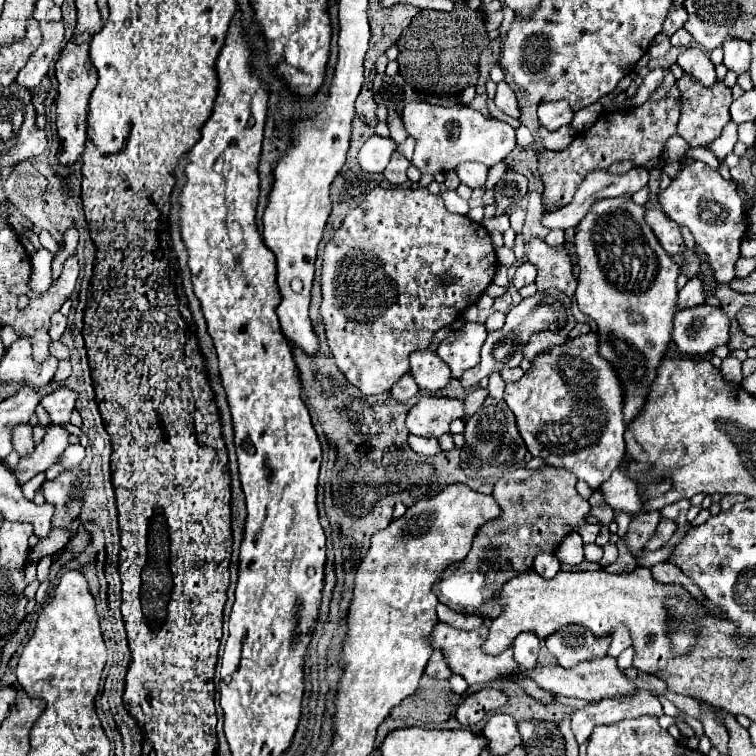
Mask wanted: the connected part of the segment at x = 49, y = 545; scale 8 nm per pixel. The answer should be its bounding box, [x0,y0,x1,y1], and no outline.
[26,528,68,564]

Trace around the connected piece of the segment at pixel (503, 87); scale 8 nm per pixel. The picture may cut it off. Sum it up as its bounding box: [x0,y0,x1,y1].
[494,82,520,118]

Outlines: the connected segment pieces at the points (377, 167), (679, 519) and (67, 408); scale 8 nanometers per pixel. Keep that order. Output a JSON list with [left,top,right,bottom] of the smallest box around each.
[[358,136,396,172],[660,500,690,528],[42,386,76,424]]

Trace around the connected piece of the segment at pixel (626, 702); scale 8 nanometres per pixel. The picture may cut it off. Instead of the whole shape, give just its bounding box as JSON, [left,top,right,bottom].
[572,688,662,744]

